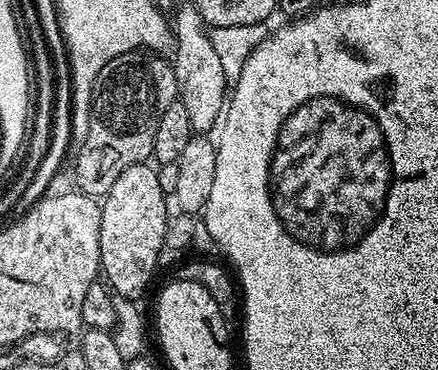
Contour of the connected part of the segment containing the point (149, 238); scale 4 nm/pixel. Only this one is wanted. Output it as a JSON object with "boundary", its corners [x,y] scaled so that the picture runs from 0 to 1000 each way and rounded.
{"boundary":[[[331,441],[288,451],[269,484],[260,484],[260,505],[240,522],[228,559],[228,735],[249,784],[269,803],[317,805],[317,792],[336,776],[365,716],[370,646],[379,635],[379,614],[388,595],[386,535],[370,516],[370,495],[361,495],[356,457]]]}

